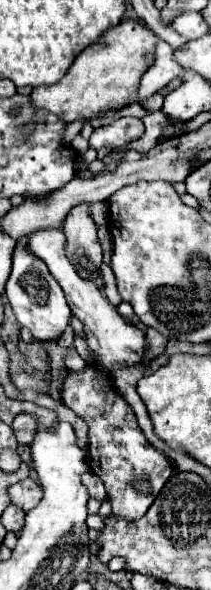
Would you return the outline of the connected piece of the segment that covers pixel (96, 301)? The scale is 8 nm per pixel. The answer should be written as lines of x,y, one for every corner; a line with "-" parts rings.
38,229
34,233
28,235
28,243
26,249
42,259
52,277
60,283
66,301
72,309
72,313
82,321
86,337
88,337
88,345
90,349
98,355
100,363
106,369
118,369
124,365
138,365
142,363
142,355
144,355
144,333
140,329
136,329
134,325
128,325
116,311
114,305
110,305
110,301
98,291
98,287
94,287
94,283
80,279
75,267
70,263
65,254
66,238
62,229

